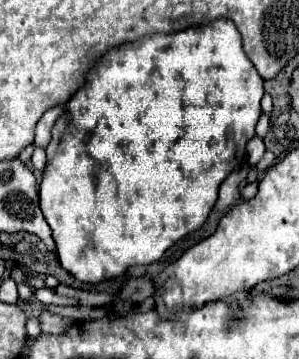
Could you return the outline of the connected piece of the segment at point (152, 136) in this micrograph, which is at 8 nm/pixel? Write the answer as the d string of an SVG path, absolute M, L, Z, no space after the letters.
M218 17L208 25L194 25L192 29L184 29L180 33L164 33L164 35L156 33L156 37L142 37L140 41L132 41L132 45L122 45L120 49L108 49L108 53L100 57L100 65L94 65L92 73L88 73L88 81L84 81L84 85L66 103L64 115L54 123L52 141L46 147L48 163L40 183L40 209L44 213L46 223L52 229L52 239L56 243L60 265L68 273L72 273L78 281L84 283L100 283L104 279L116 279L124 275L128 267L148 265L158 261L164 255L164 251L172 247L178 239L186 237L190 231L200 229L218 199L220 183L234 169L232 167L234 157L236 157L236 167L240 167L246 159L244 147L248 139L256 135L254 127L260 119L260 99L264 95L262 83L264 83L262 77L258 75L256 67L242 49L240 31L236 29L236 25L232 25L232 21L226 21L226 17Z

